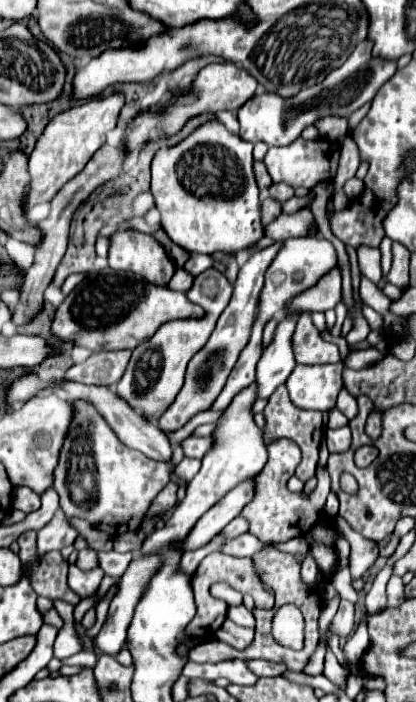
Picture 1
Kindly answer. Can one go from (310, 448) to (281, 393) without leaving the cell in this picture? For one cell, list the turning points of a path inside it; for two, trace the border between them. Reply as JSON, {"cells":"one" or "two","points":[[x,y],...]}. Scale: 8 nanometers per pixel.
{"cells":"one","points":[[294,421]]}

